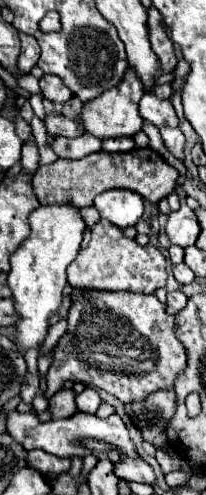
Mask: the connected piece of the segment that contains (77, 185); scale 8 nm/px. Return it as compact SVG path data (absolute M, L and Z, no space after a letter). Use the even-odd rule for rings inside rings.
M134 148L130 152L94 152L80 160L56 160L48 166L36 170L32 184L40 204L56 204L56 202L72 202L78 208L92 206L94 196L110 188L126 188L138 192L150 202L158 202L166 198L178 178L178 170L170 166L158 152L152 148Z

